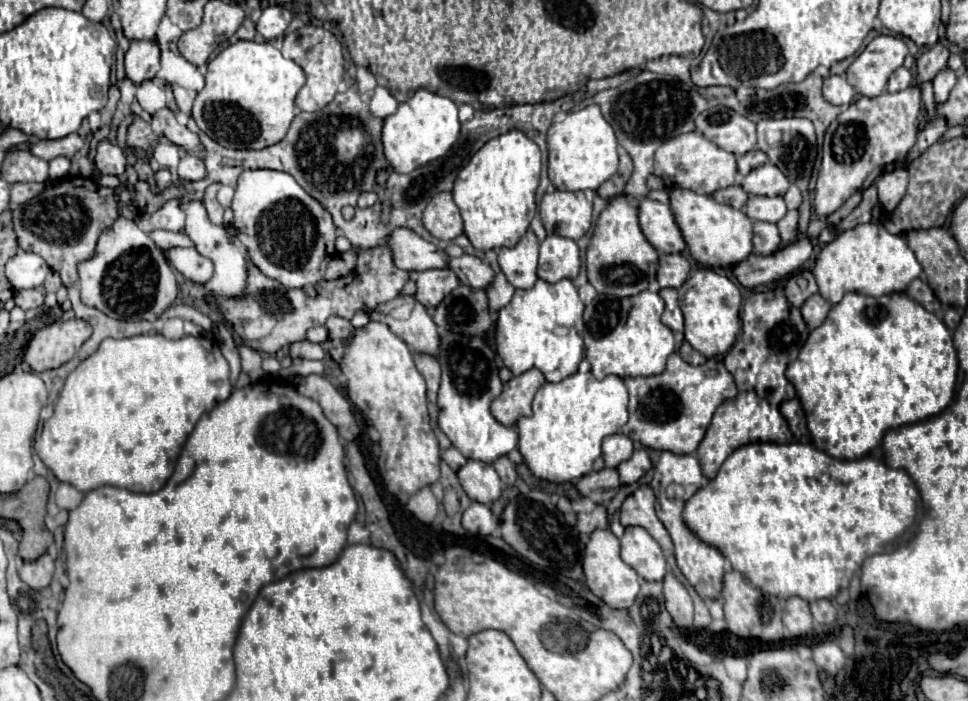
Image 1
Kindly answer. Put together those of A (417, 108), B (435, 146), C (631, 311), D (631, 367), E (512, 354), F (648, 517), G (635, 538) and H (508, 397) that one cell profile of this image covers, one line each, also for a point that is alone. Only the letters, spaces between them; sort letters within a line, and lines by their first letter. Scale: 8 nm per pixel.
A B
C D
E
F
G
H

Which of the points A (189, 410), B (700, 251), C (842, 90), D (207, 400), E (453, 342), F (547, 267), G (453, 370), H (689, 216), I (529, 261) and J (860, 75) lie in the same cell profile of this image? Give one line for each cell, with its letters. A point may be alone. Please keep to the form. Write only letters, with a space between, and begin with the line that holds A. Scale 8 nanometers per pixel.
A D
B H
C
E G
F
I
J

